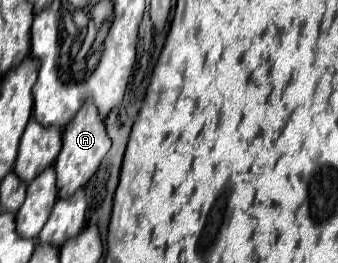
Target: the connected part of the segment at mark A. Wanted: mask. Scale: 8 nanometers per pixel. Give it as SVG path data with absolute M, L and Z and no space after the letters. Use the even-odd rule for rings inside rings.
M88 99L80 111L76 113L76 117L66 125L64 135L62 135L62 151L54 163L54 171L56 171L56 183L60 189L60 197L68 197L74 195L80 187L86 185L86 181L96 173L100 161L104 159L104 155L110 149L110 137L106 133L104 121L100 119L96 105Z

